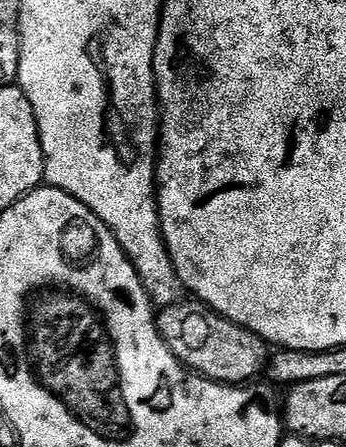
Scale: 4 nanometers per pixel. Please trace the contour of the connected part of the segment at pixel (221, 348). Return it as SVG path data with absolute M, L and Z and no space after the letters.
M180 300L172 306L164 306L157 314L159 334L182 366L186 366L192 374L200 374L202 378L207 378L210 382L219 382L223 386L251 384L258 374L260 376L264 373L269 359L269 346L261 336L233 324L228 318L221 317L198 300L187 301Z

